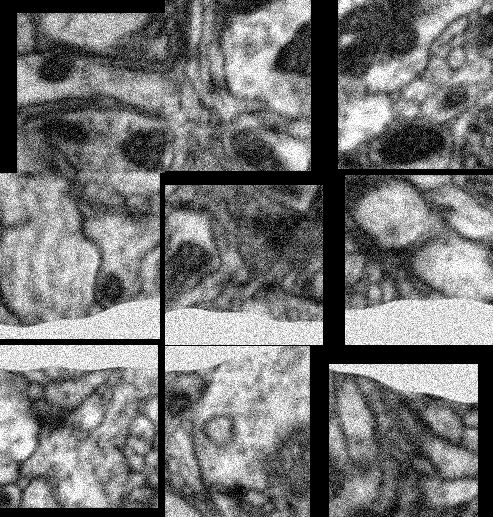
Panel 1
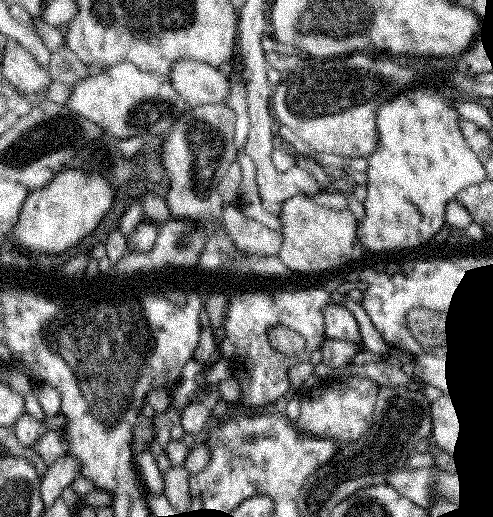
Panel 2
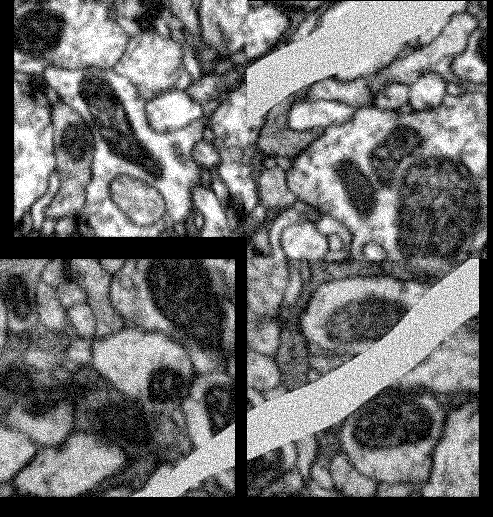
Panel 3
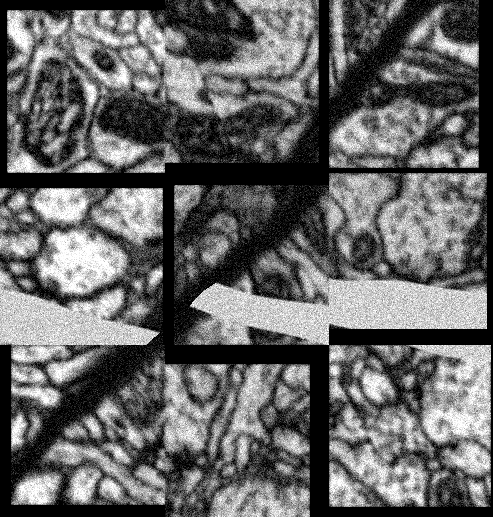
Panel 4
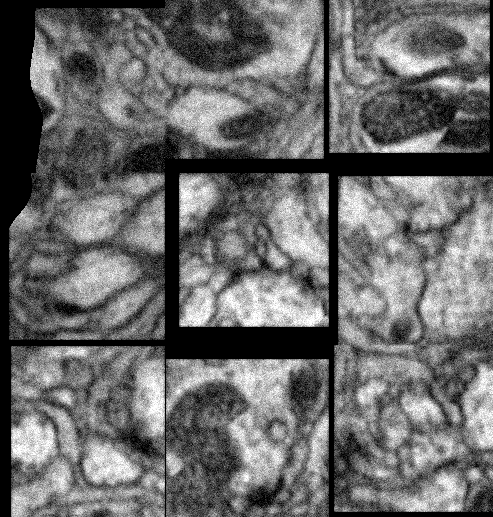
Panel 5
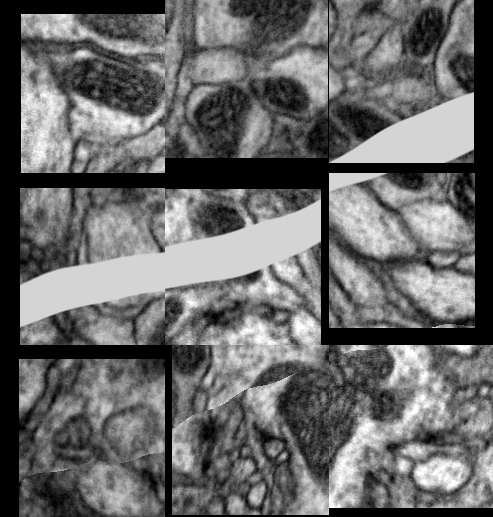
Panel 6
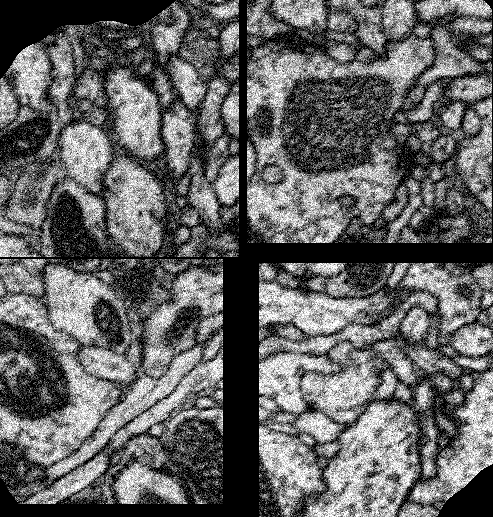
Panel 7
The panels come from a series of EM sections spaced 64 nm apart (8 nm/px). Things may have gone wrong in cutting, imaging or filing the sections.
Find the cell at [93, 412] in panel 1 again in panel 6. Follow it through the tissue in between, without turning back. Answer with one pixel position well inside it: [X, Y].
[68, 406]

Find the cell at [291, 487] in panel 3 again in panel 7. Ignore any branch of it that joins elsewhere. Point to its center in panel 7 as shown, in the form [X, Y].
[212, 322]

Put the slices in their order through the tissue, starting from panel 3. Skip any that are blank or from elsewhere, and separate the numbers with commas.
3, 6, 2, 7, 5, 4, 1

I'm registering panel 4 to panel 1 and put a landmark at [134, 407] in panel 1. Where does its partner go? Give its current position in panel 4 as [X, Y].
[333, 361]

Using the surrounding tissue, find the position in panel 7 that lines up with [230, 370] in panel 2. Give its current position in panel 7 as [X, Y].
[432, 205]

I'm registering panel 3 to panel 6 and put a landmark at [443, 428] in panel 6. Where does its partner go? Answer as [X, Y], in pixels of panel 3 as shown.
[308, 198]

